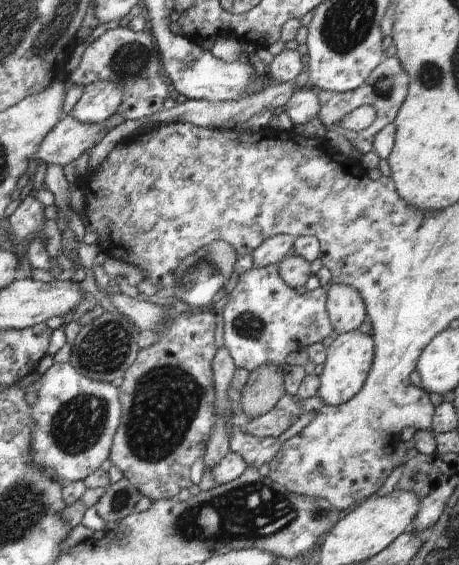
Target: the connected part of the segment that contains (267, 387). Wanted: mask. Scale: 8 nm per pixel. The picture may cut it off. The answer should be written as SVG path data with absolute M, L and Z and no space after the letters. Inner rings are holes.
M263 364L259 370L251 370L241 389L243 412L253 419L267 413L285 393L282 367Z

